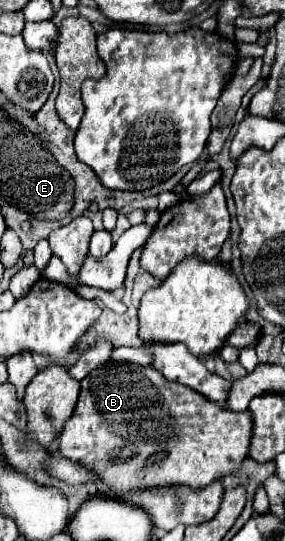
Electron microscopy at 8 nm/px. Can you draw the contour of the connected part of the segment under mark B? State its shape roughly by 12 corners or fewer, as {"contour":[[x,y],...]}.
{"contour":[[154,368],[82,380],[60,454],[116,494],[200,488],[252,418]]}

